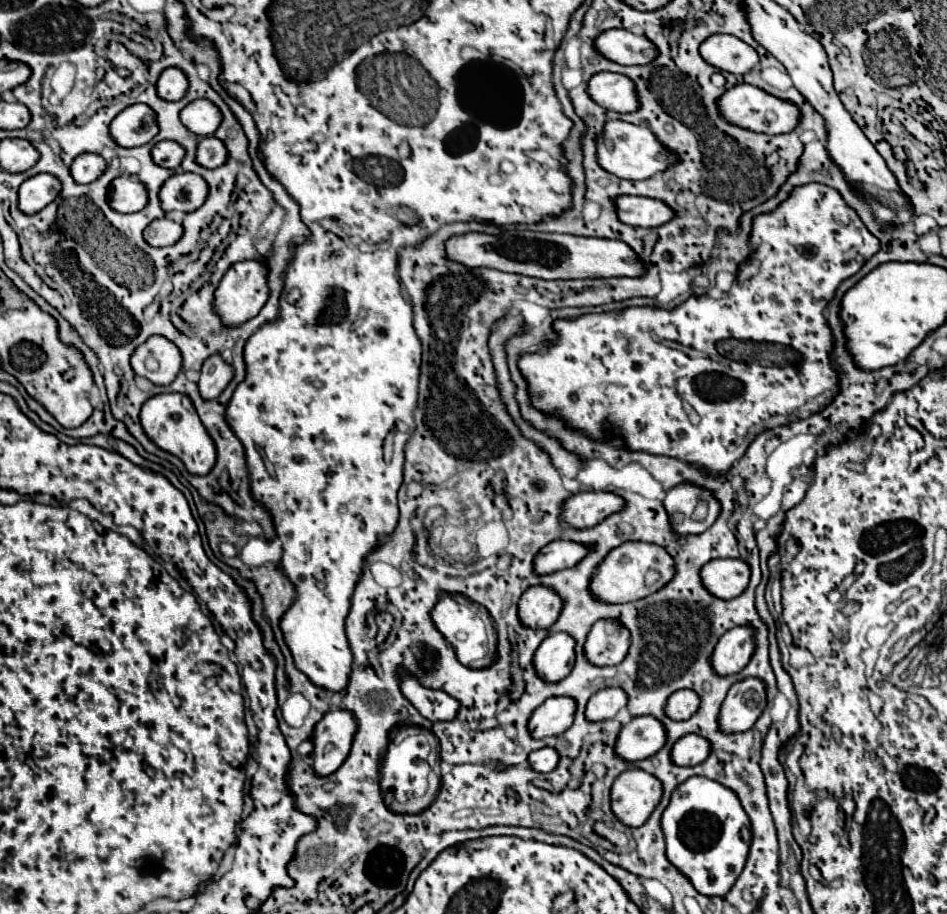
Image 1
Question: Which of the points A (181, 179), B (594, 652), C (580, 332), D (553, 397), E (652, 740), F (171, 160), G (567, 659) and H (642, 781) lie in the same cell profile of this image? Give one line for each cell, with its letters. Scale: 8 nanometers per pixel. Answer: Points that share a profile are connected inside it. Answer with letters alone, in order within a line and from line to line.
A
B
C D
E
F
G
H

